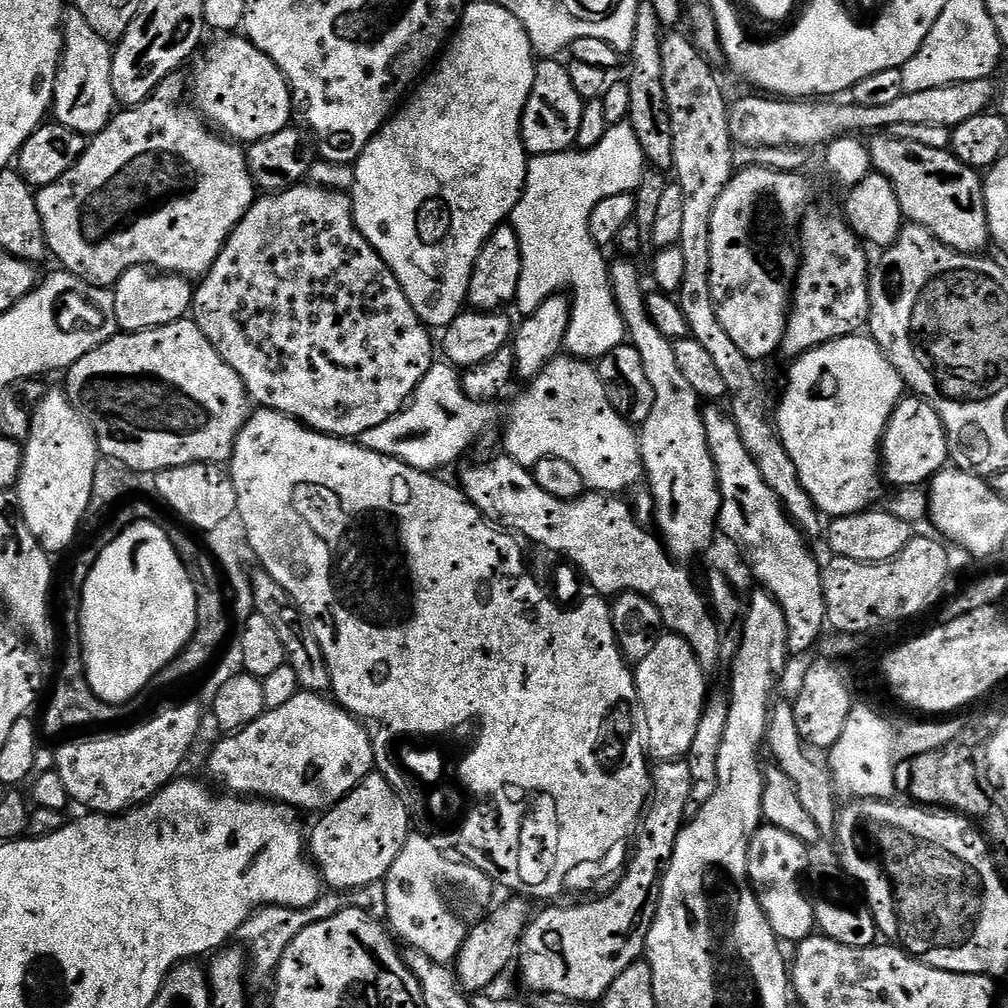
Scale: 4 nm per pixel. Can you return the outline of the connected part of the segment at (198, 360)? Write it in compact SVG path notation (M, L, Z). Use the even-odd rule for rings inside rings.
M191 318L175 320L166 326L147 328L145 332L112 336L105 344L100 344L94 350L90 350L90 354L78 358L78 362L74 362L72 367L67 369L66 376L68 376L68 388L66 387L68 401L80 411L81 418L92 427L92 432L96 435L97 449L103 455L126 462L126 466L139 472L155 474L174 466L186 466L187 464L223 465L225 462L231 461L232 448L236 444L242 426L248 421L250 415L250 407L248 408L250 397L242 378L238 378L238 374L234 374L234 370L230 370L230 366L226 366L226 362L220 357L218 350L214 350L214 346L210 346L206 334L202 334L202 330L198 330L196 321Z

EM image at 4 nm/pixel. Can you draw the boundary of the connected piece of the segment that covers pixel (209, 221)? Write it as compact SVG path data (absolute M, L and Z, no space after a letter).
M161 91L159 94L153 94L143 104L135 106L125 107L123 110L117 111L113 115L112 120L107 124L103 130L101 130L96 136L91 137L88 148L82 154L82 158L78 158L78 162L74 166L70 166L70 170L66 170L66 174L62 174L62 178L58 178L58 182L50 182L50 186L39 189L36 192L36 205L38 206L38 214L42 218L42 226L44 227L44 233L46 234L46 242L48 243L48 251L54 257L61 269L65 272L72 273L80 280L85 280L88 284L99 284L101 286L114 286L118 282L118 278L122 278L122 274L126 274L126 270L131 268L142 268L145 266L155 266L161 273L175 274L177 276L183 276L185 278L203 278L208 275L210 269L214 266L214 262L218 258L218 254L222 250L224 243L230 238L230 234L238 226L238 222L242 222L242 218L250 210L250 206L256 203L258 199L258 189L256 184L252 181L252 174L248 169L248 154L247 151L239 143L233 142L225 138L219 131L213 130L208 121L200 115L199 111L195 107L180 104L176 105L176 100L170 93Z

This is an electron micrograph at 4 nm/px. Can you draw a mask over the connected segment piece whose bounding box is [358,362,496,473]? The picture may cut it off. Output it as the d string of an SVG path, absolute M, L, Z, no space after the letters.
M436 362L426 378L422 378L410 403L399 414L382 422L382 426L366 430L358 440L365 448L394 456L419 472L435 473L436 468L454 463L495 422L496 412L492 408L495 407L491 403L471 400L464 393L461 373L451 364Z

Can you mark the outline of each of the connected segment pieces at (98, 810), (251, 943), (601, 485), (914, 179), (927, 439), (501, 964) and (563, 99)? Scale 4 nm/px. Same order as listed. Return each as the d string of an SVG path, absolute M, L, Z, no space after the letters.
M180 704L154 716L127 730L95 738L69 739L61 743L64 745L60 749L55 749L54 771L62 778L75 803L77 800L92 814L123 814L130 808L147 804L172 783L200 732L200 708L196 704Z
M381 882L370 886L349 889L347 892L337 892L335 890L323 893L315 903L308 908L278 907L268 905L257 909L252 913L251 918L239 927L236 938L245 946L247 950L250 970L253 977L268 979L275 973L277 966L281 962L282 954L286 952L286 947L290 946L294 938L298 936L306 927L314 925L315 922L325 921L332 918L343 909L356 908L368 911L372 917L382 920L387 917L388 905L386 903L386 888Z
M561 354L545 366L535 380L512 404L508 412L508 425L504 428L504 448L511 459L523 468L535 468L542 458L562 458L570 462L578 474L582 474L585 485L596 494L624 494L627 488L635 489L644 476L644 459L640 456L640 438L637 429L620 417L618 410L606 394L599 371L584 360Z
M876 134L867 145L872 167L892 184L905 221L922 226L955 252L983 253L990 244L990 233L981 173L963 164L947 147L935 148L900 136L903 135Z
M915 394L901 399L888 420L882 441L882 454L885 479L888 478L890 483L897 484L897 489L915 489L917 486L927 485L932 477L938 475L949 463L950 457L948 435L934 406Z
M510 898L501 908L496 908L488 916L485 924L472 924L468 937L464 940L462 950L456 955L454 971L456 982L468 994L484 994L488 988L508 967L513 967L520 950L520 939L528 929L534 915L528 909L529 901L524 898Z
M544 58L536 65L534 86L524 107L520 123L520 137L529 157L546 154L564 154L575 145L578 128L582 126L582 110L586 101L574 90L567 67L556 58Z

